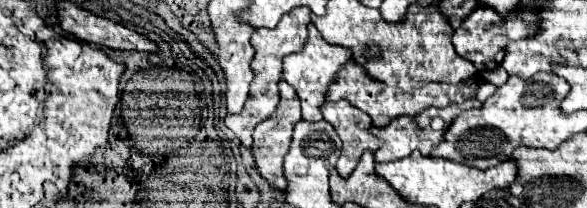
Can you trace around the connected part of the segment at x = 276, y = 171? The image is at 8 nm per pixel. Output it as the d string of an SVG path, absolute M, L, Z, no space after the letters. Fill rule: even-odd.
M287 81L279 83L279 95L281 95L281 101L279 101L275 113L271 113L271 117L267 117L263 123L259 123L253 133L253 159L255 159L255 165L261 173L261 177L267 179L267 183L273 189L283 191L287 187L287 181L283 177L283 157L289 149L293 127L301 119L301 107L299 107L299 97L297 97L295 89L291 89L291 85Z

